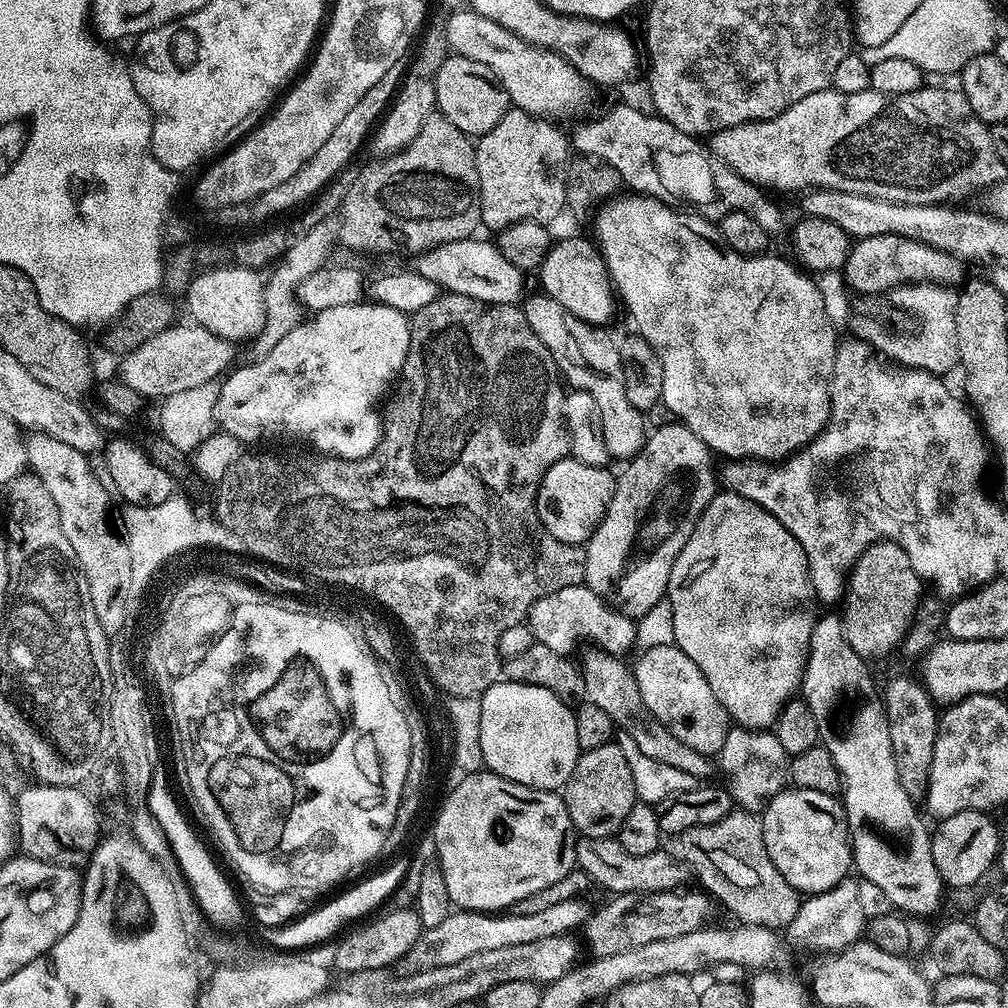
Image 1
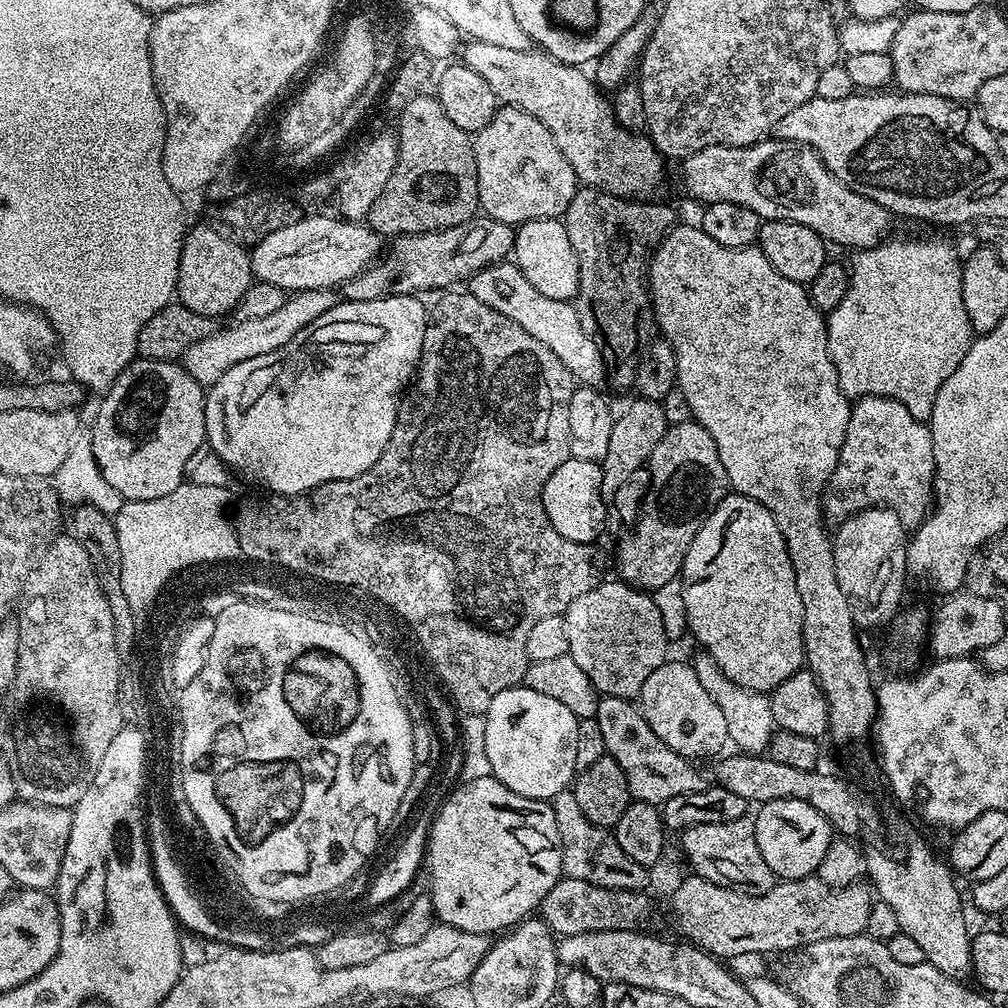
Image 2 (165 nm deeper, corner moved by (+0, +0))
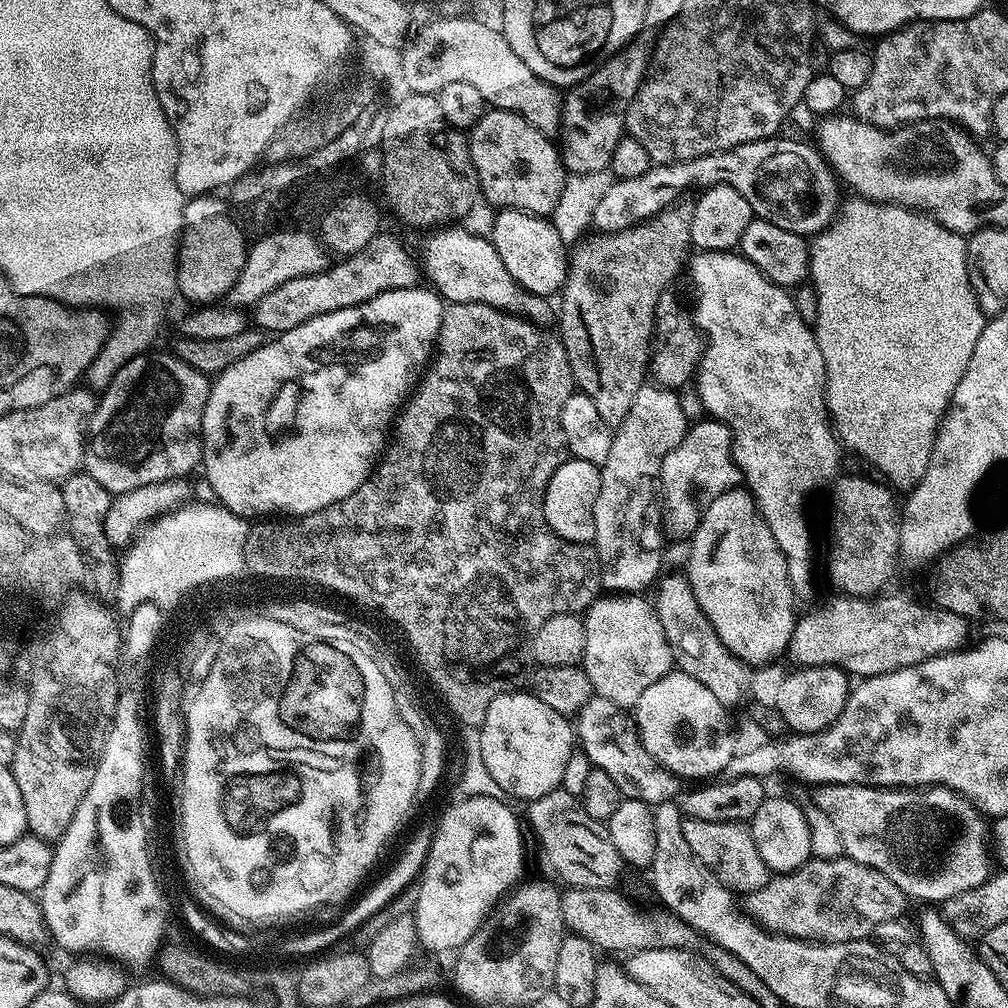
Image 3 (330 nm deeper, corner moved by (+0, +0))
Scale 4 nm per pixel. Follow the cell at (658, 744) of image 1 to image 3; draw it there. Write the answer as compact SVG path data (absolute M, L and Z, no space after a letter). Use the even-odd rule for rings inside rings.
M822 784L815 789L816 800L815 807L822 809L826 814L826 818L830 818L830 822L834 822L834 826L838 830L838 838L842 838L842 846L844 847L844 855L850 860L856 860L859 864L870 866L874 870L878 870L886 878L890 878L890 882L894 882L894 886L898 886L898 890L902 890L905 896L916 900L952 900L955 896L960 896L963 892L971 893L977 888L981 888L983 884L989 880L990 870L988 870L988 856L990 860L990 824L983 812L979 808L972 805L971 800L964 796L959 796L956 792L952 792L949 788L939 786L929 787L927 790L901 790L899 788L874 788L867 784Z

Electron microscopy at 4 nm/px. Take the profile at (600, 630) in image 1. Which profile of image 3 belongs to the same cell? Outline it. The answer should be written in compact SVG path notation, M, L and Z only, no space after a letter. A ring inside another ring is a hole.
M610 594L605 598L597 598L583 613L582 619L586 630L586 650L582 667L590 678L595 695L614 702L622 709L635 709L638 698L642 698L642 690L654 686L663 676L667 676L674 668L674 653L666 634L662 630L662 622L658 622L655 607L648 604L640 594Z

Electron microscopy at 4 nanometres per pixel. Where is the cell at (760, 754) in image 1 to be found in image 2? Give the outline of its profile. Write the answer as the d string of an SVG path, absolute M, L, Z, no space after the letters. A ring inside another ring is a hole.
M706 654L691 657L690 663L694 674L698 674L698 682L702 682L702 687L706 689L706 694L714 698L718 710L722 710L722 718L726 718L726 730L731 747L744 754L764 754L769 751L769 744L777 725L774 715L771 713L771 702L769 697L763 692L755 692L749 688L738 686Z

